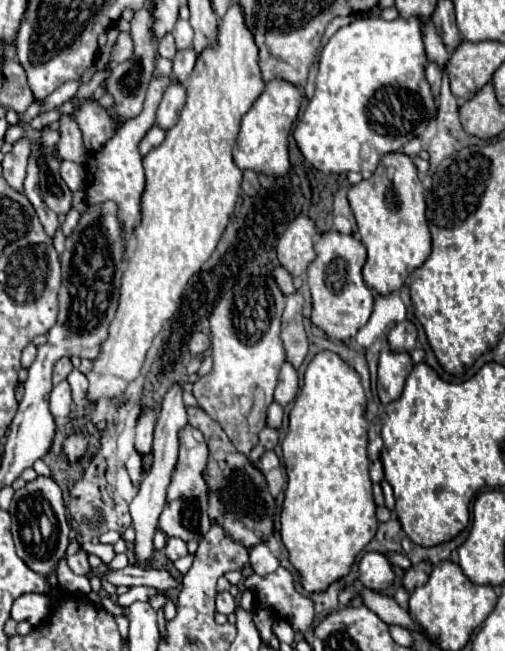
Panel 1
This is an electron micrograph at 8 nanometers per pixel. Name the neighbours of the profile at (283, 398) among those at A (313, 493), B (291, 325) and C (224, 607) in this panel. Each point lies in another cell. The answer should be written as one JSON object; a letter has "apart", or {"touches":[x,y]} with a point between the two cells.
{"A":{"touches":[297,392]},"B":{"touches":[292,365]},"C":"apart"}

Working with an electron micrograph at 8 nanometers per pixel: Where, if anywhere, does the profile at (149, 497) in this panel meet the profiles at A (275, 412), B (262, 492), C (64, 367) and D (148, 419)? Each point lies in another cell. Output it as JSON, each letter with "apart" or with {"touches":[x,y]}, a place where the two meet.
{"A":"apart","B":{"touches":[187,415]},"C":"apart","D":{"touches":[153,433]}}

